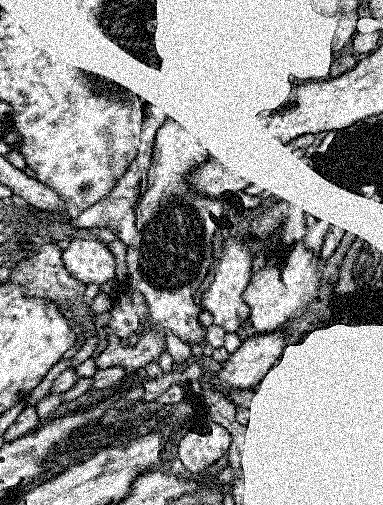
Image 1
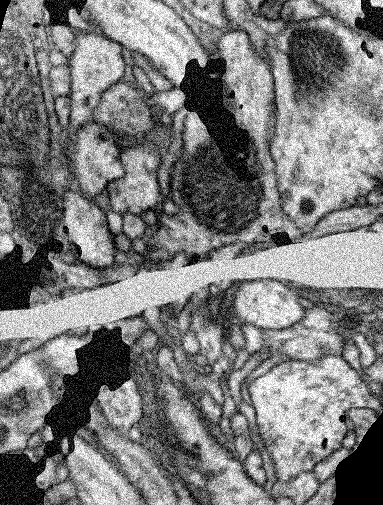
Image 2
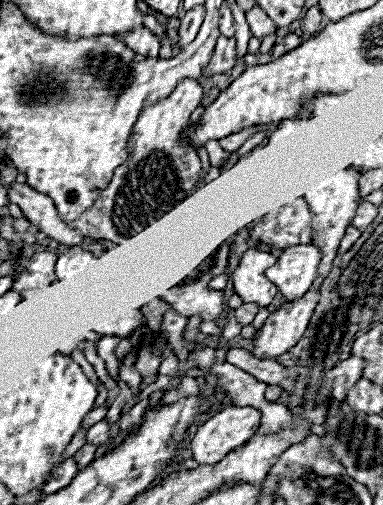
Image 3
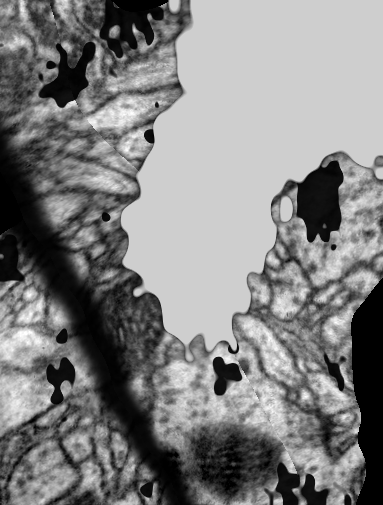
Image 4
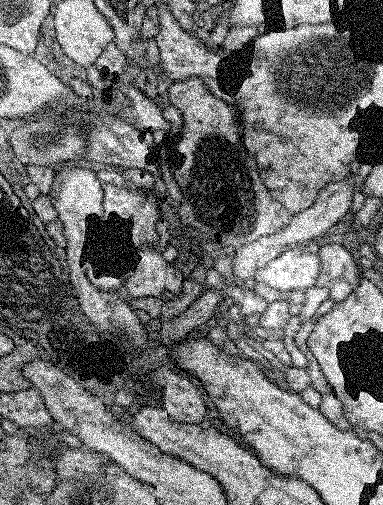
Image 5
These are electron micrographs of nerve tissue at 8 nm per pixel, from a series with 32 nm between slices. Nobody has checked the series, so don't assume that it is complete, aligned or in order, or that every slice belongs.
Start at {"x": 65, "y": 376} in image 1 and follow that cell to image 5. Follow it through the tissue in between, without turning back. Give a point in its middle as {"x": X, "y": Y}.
{"x": 298, "y": 377}

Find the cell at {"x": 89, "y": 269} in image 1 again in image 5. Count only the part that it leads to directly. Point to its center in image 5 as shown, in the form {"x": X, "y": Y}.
{"x": 296, "y": 269}

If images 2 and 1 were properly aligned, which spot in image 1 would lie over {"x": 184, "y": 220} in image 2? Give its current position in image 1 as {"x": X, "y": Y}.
{"x": 183, "y": 297}

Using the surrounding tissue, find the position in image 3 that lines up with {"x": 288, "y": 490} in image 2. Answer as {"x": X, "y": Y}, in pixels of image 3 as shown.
{"x": 14, "y": 501}

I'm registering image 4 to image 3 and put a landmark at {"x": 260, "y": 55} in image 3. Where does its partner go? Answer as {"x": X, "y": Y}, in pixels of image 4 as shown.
{"x": 83, "y": 404}

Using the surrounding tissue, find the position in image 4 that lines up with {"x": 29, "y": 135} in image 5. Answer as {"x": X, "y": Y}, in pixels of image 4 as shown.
{"x": 10, "y": 356}

